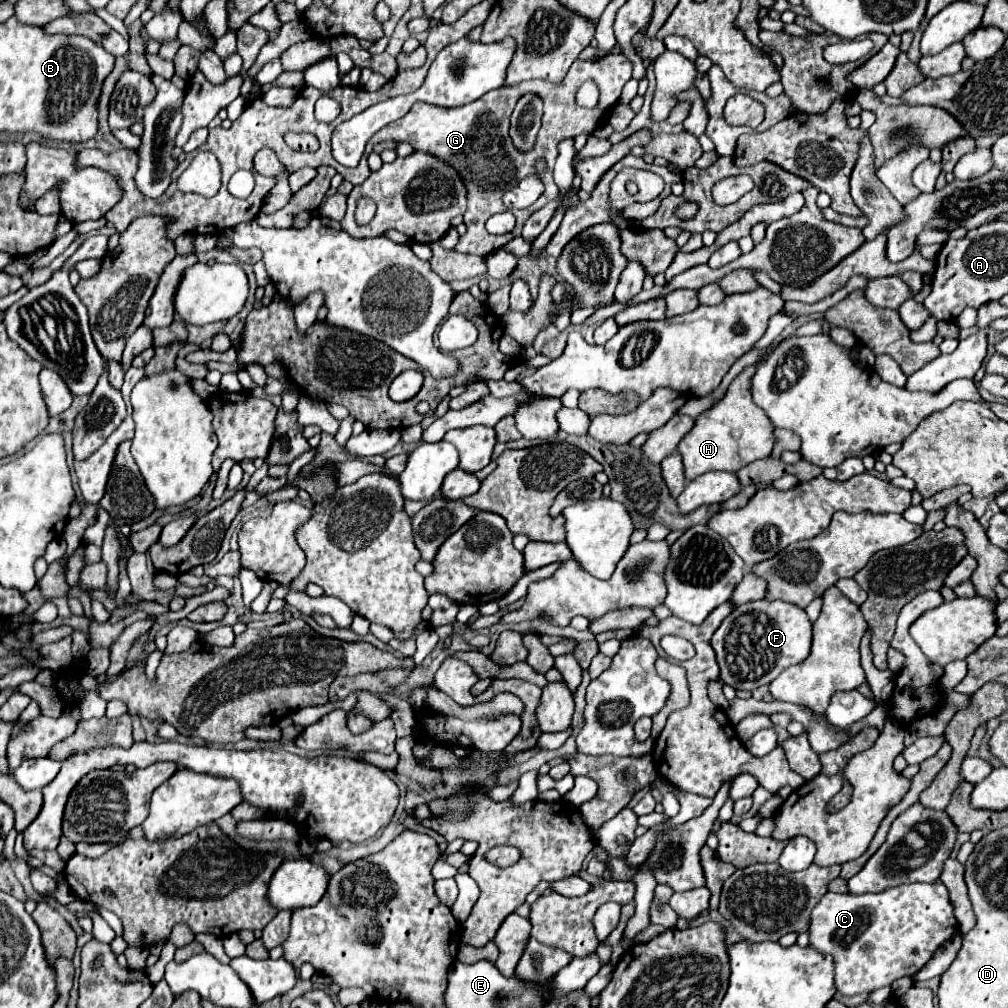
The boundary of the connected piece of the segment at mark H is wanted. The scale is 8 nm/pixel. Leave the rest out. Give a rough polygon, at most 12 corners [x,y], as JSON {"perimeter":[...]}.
{"perimeter":[[756,367],[678,443],[684,475],[738,473],[770,455],[774,425],[748,391]]}

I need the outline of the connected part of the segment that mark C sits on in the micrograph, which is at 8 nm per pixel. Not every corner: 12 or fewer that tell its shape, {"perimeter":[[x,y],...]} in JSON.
{"perimeter":[[948,889],[826,893],[810,947],[842,995],[918,973],[960,935]]}

